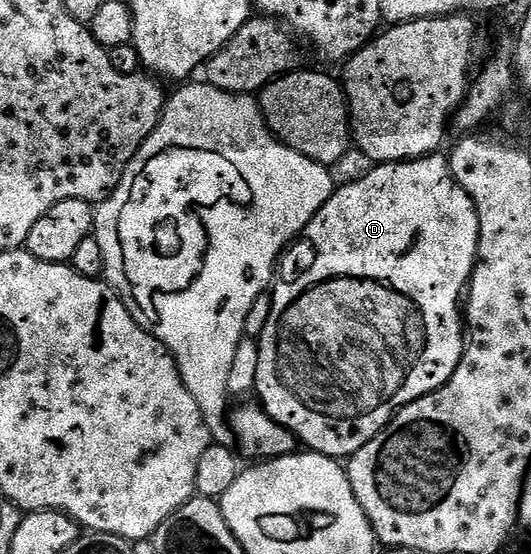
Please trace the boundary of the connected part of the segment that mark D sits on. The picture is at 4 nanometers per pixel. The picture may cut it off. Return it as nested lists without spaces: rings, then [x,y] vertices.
[[[440,155],[423,156],[417,160],[400,160],[396,164],[376,164],[370,170],[370,174],[366,174],[366,178],[358,178],[358,182],[339,185],[333,191],[332,197],[326,202],[326,206],[322,206],[322,210],[318,210],[318,214],[314,214],[314,218],[306,225],[299,239],[281,255],[278,261],[278,271],[274,276],[274,287],[270,292],[272,298],[270,318],[266,322],[266,330],[262,330],[262,334],[258,338],[260,357],[258,358],[258,378],[256,379],[254,392],[255,395],[260,395],[258,397],[258,403],[261,408],[266,410],[266,414],[270,414],[270,418],[274,418],[274,422],[282,425],[287,432],[295,434],[297,441],[307,451],[317,452],[323,456],[331,456],[333,458],[351,458],[355,452],[362,450],[362,446],[366,446],[366,442],[370,442],[370,438],[378,435],[392,421],[392,417],[400,409],[405,408],[410,402],[414,402],[418,398],[422,398],[426,394],[430,394],[434,390],[441,388],[454,374],[454,370],[458,370],[466,343],[466,324],[462,319],[462,297],[465,295],[468,281],[472,279],[472,271],[476,268],[476,255],[478,254],[478,246],[480,245],[480,219],[478,218],[478,210],[474,206],[470,194],[466,194],[466,190],[462,190],[462,186],[458,186],[458,182],[452,173],[449,157],[447,155]]]

